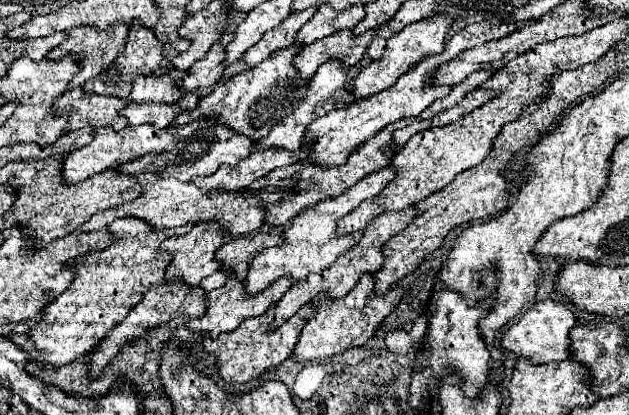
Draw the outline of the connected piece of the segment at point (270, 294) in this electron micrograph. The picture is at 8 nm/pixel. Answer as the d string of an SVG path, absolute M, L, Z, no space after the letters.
M228 276L228 280L226 280L224 286L220 286L220 288L216 288L216 290L208 292L208 310L206 310L206 314L200 316L200 318L192 318L192 320L188 322L188 328L194 330L194 332L210 334L212 338L218 336L220 332L234 330L234 328L240 326L240 322L242 322L244 318L264 314L266 308L270 306L270 302L278 300L286 290L292 288L292 284L294 284L294 280L292 280L290 276L282 276L282 278L278 278L274 284L270 284L270 288L266 288L266 290L262 290L262 292L250 296L250 294L246 294L246 284L244 284L244 280L240 280L238 276Z

